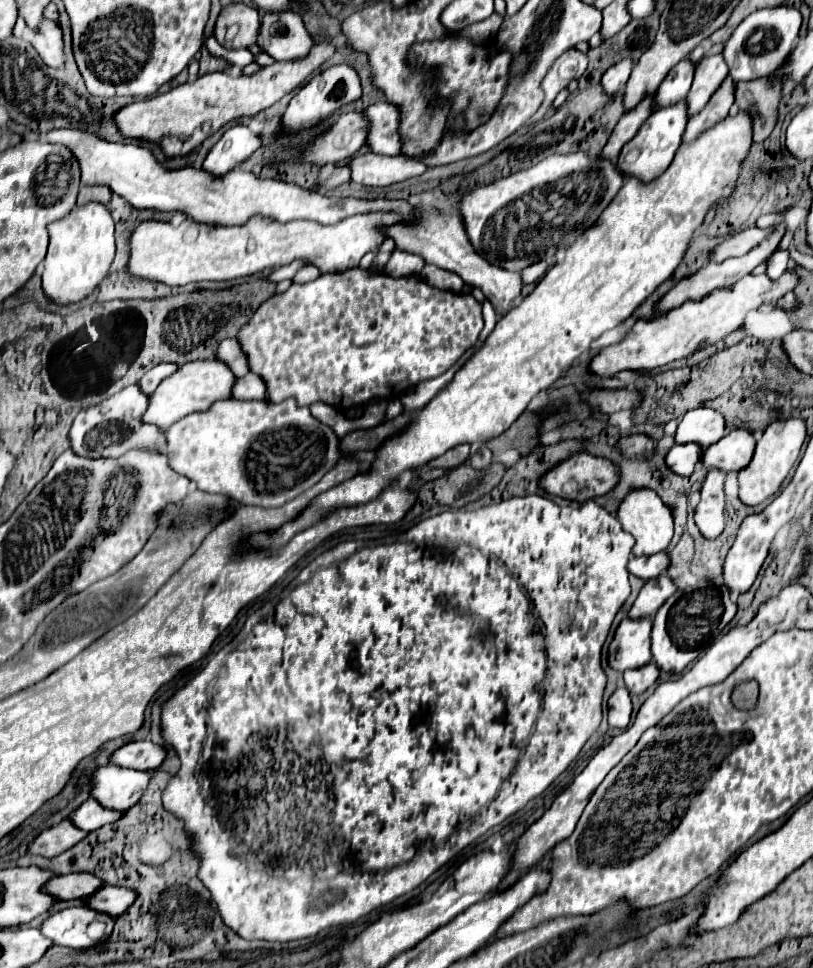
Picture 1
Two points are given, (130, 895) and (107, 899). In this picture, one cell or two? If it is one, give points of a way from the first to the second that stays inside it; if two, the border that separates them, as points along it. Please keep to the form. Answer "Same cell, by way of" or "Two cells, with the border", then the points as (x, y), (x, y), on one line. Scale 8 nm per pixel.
Same cell, by way of (118, 901)

